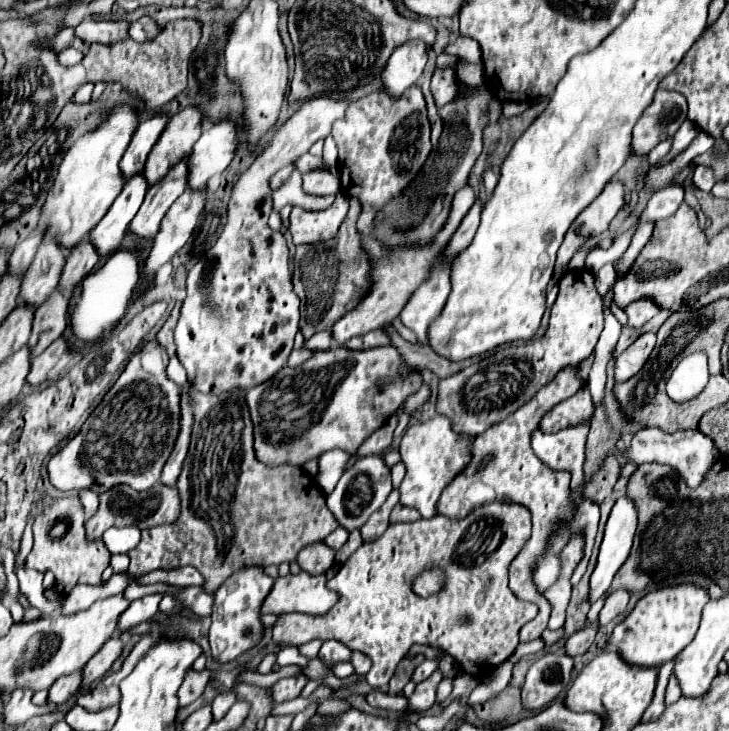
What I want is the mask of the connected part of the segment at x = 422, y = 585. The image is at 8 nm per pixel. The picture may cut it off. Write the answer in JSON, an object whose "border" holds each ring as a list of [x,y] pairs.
{"border":[[[425,571],[423,575],[419,575],[415,579],[415,593],[427,597],[439,591],[439,587],[443,587],[443,571]]]}

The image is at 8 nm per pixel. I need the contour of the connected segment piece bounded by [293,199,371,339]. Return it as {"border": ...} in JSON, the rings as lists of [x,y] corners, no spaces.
{"border":[[[349,199],[349,203],[351,203],[349,213],[333,239],[313,245],[301,245],[297,247],[293,257],[293,285],[295,293],[301,299],[299,327],[305,339],[319,331],[331,329],[333,323],[337,323],[337,319],[341,319],[343,313],[347,313],[353,303],[357,305],[359,299],[363,299],[363,293],[367,293],[367,287],[371,285],[367,253],[359,247],[359,233],[355,227],[361,205],[357,199]]]}

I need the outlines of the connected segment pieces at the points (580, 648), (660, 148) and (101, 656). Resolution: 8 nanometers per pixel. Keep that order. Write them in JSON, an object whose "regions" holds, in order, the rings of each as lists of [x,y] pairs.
{"regions":[[[[589,625],[589,627],[585,627],[585,629],[577,631],[577,633],[573,633],[567,639],[567,643],[565,643],[565,653],[571,655],[573,659],[581,657],[591,647],[591,643],[595,639],[595,633],[597,633],[597,627],[593,627],[593,625]]],[[[669,137],[669,139],[665,139],[665,141],[661,141],[651,153],[649,153],[649,157],[647,157],[647,161],[649,163],[655,163],[655,161],[659,161],[659,159],[663,159],[669,151],[671,151],[671,145],[673,145],[673,137]]],[[[111,637],[101,647],[101,651],[83,665],[83,669],[81,669],[81,689],[89,687],[93,681],[101,679],[111,669],[115,659],[121,655],[121,649],[123,649],[121,639],[119,637]]]]}

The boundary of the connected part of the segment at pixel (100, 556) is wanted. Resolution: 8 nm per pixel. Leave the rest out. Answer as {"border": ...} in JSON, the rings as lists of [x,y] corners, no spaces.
{"border":[[[77,495],[55,499],[33,521],[35,543],[25,559],[25,565],[37,571],[53,571],[61,591],[71,591],[79,583],[99,585],[101,573],[109,565],[109,549],[103,539],[89,539],[85,533],[85,509]]]}

